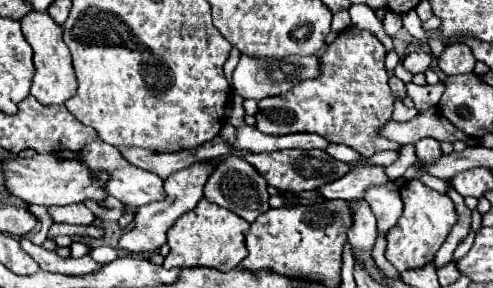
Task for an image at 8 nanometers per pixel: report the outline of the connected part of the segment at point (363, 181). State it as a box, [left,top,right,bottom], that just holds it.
[318,167,388,199]

